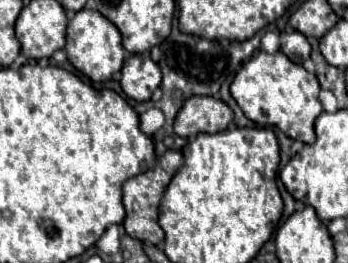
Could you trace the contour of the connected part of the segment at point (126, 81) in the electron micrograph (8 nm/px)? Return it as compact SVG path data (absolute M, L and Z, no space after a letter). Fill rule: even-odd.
M131 54L121 70L121 88L123 92L139 102L151 100L151 94L161 84L159 66L145 54Z

